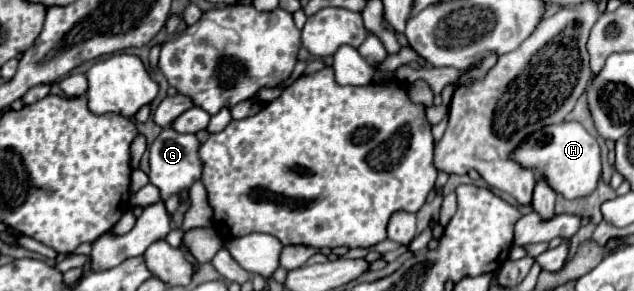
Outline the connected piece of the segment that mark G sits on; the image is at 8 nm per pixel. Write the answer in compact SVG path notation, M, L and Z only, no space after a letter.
M164 128L162 134L150 146L150 182L158 186L162 200L168 200L172 194L188 190L196 180L202 178L202 162L198 158L200 142L194 134L178 134L172 128Z

